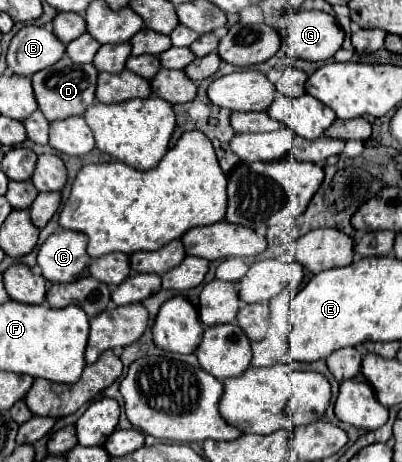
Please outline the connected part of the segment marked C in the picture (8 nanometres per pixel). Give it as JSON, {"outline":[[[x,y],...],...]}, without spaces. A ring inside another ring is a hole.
{"outline":[[[63,229],[49,235],[37,253],[37,265],[41,267],[43,277],[51,283],[75,281],[77,275],[81,275],[91,261],[85,247],[85,233]]]}

